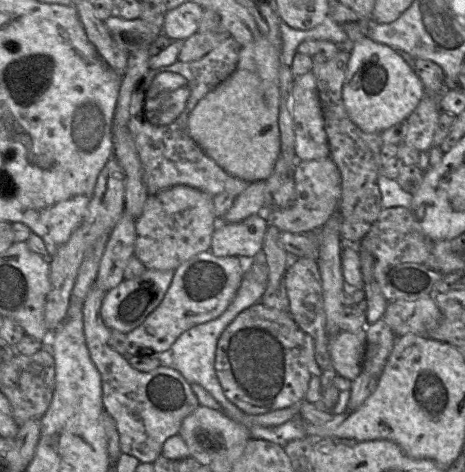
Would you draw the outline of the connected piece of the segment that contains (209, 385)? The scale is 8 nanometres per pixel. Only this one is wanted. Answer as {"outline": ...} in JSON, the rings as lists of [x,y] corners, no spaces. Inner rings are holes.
{"outline":[[[235,295],[228,308],[218,318],[191,327],[182,333],[171,346],[170,352],[168,354],[168,361],[166,361],[166,363],[171,364],[176,370],[178,370],[190,384],[199,384],[205,390],[207,390],[220,404],[220,410],[237,422],[239,421],[236,419],[242,418],[244,413],[232,402],[230,402],[223,393],[215,372],[215,351],[217,341],[224,329],[235,319],[235,317],[240,312],[252,305],[254,304],[249,305],[249,301],[245,301],[244,296]]]}

